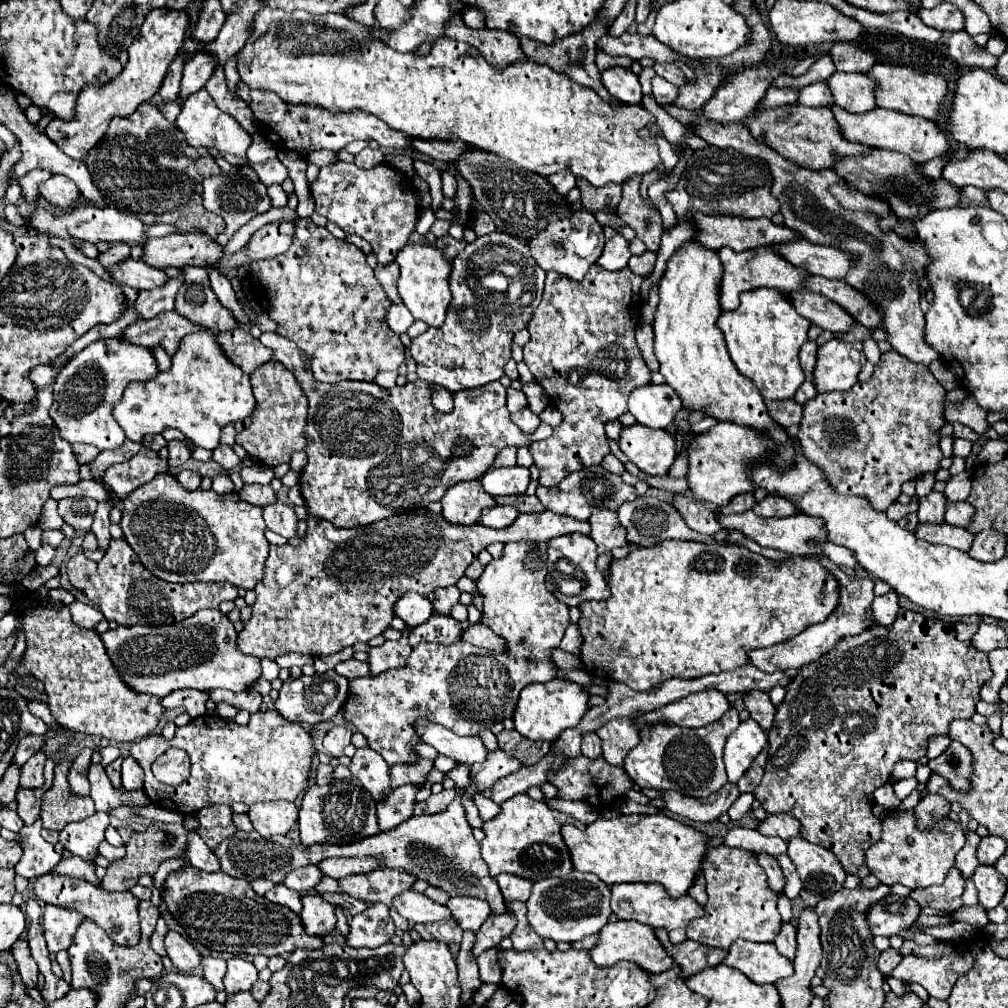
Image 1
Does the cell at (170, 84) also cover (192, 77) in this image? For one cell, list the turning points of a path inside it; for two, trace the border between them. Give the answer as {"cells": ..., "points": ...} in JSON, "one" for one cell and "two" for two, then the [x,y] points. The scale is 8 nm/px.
{"cells":"two","points":[[175,101],[177,101],[177,99],[180,97],[180,84],[182,82],[182,73],[183,68],[186,66],[187,60]]}

